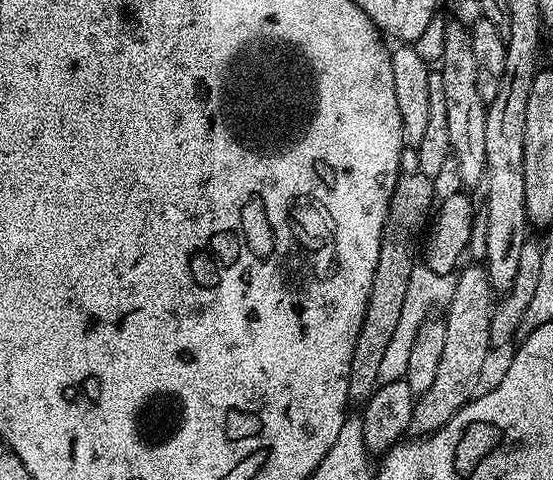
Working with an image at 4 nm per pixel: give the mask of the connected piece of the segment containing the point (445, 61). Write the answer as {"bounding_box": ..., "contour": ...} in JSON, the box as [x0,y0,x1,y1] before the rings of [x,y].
{"bounding_box":[440,20,486,185],"contour":[[[458,20],[445,21],[444,54],[440,61],[440,71],[444,82],[444,102],[448,102],[448,138],[450,151],[460,166],[463,185],[481,185],[486,175],[486,155],[484,154],[484,122],[486,106],[478,89],[478,67],[476,54],[472,50],[470,28]]]}

